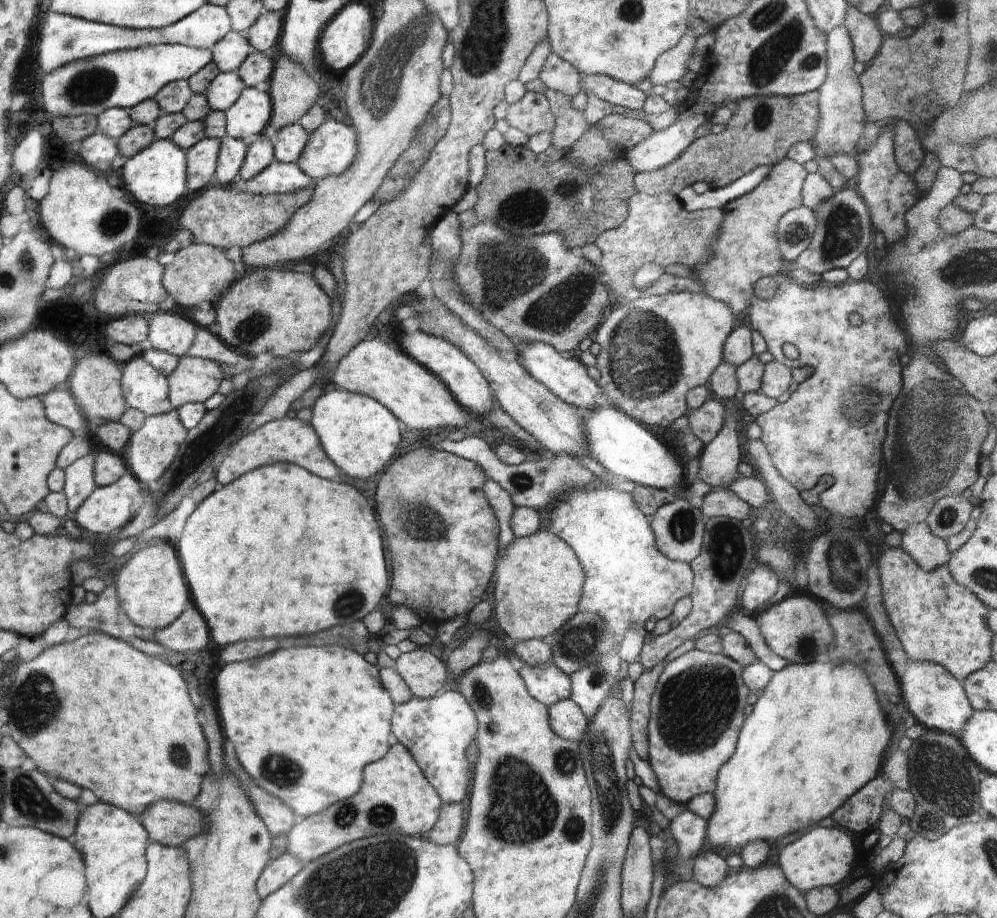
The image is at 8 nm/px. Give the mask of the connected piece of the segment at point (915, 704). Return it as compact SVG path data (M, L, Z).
M907 658L903 673L897 676L901 695L907 708L926 730L940 729L945 733L962 734L971 714L975 712L966 688L946 667L930 661L914 662Z

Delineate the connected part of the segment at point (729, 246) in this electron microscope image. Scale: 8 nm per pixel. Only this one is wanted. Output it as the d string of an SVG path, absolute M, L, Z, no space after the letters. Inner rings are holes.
M784 158L769 170L769 175L762 179L749 193L731 200L723 210L723 225L720 225L717 237L711 246L711 257L705 263L692 266L692 278L703 286L703 292L710 298L725 302L733 311L746 312L753 304L752 290L760 278L772 278L782 272L782 251L777 239L777 224L789 210L802 206L802 185L808 176L803 165L790 158Z

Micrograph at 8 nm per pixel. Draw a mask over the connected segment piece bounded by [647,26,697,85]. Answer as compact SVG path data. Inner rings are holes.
M692 27L687 28L687 32L680 39L678 45L669 48L656 59L655 66L647 76L651 84L670 84L680 80L688 70L690 54L694 52L694 42L697 34Z

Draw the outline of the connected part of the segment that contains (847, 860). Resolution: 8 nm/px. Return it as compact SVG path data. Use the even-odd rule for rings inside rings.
M817 827L780 851L779 867L796 890L807 893L818 887L832 887L842 882L850 874L854 852L854 842L840 832L840 828Z

